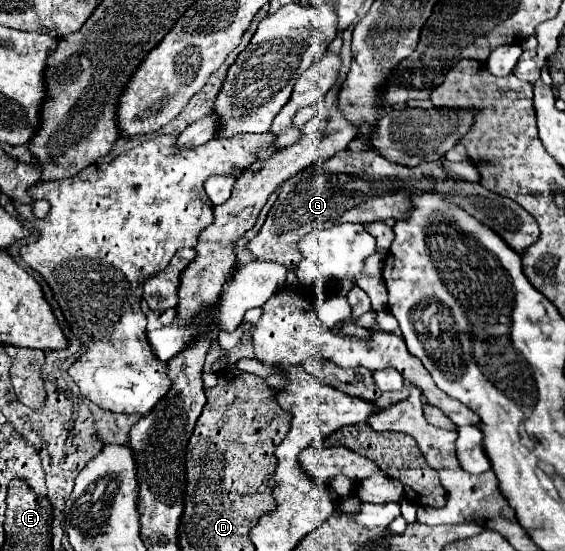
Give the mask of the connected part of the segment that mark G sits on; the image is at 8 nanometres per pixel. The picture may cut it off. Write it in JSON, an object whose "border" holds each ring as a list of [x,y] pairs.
{"border":[[[343,151],[319,165],[311,165],[299,177],[285,181],[281,193],[271,207],[261,231],[247,243],[247,249],[257,261],[273,261],[287,269],[293,269],[301,261],[297,243],[315,229],[325,229],[337,223],[373,223],[393,219],[405,219],[413,211],[411,195],[421,191],[435,191],[443,195],[445,201],[451,201],[465,209],[471,217],[493,229],[503,237],[513,251],[521,253],[539,239],[537,221],[515,201],[487,191],[479,183],[469,183],[451,177],[441,161],[421,163],[417,167],[405,167],[399,163],[389,163],[377,151]]]}

